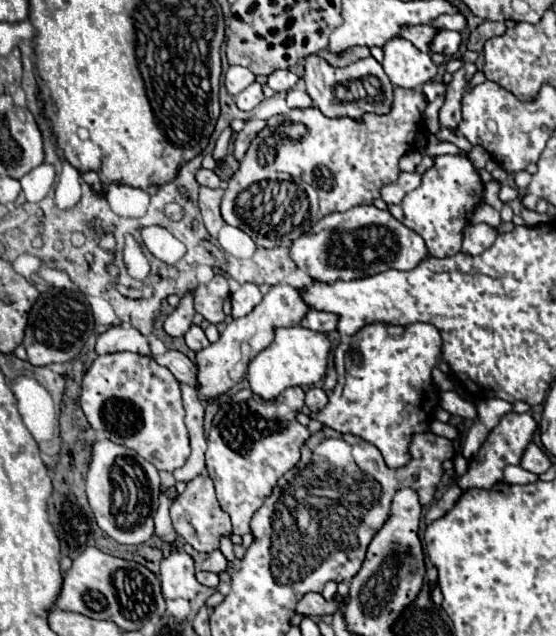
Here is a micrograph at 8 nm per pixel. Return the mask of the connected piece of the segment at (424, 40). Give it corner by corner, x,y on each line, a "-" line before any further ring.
421,25
421,27
405,27
405,31
401,31
399,37
405,37
407,41
411,41
415,47
419,47
419,51
427,53
429,45
435,37
437,29
431,25

